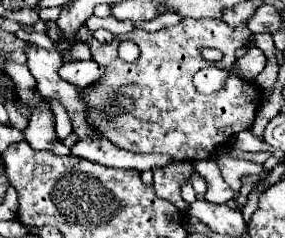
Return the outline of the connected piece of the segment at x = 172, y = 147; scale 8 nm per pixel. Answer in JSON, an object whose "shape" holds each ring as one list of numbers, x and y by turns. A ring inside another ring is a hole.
{"shape":[[185,17,175,27,165,27,155,33,135,29,127,35,117,35,113,43,101,45,87,25,77,31,75,43,87,43,91,59,105,67,103,77,81,89,81,99,87,105,87,123,107,137,119,149,131,153,163,153,177,161,203,161,217,153,219,145,227,145,239,131,251,131,261,107,261,87,229,73,227,85,211,95,201,95,193,85,193,75,207,67,209,61,201,49,219,49,223,59,215,65,231,71,233,53,247,45,251,37,247,25,231,29,223,19,191,19],[123,39,131,39,141,47,141,57,135,63,125,63,117,55]]}

